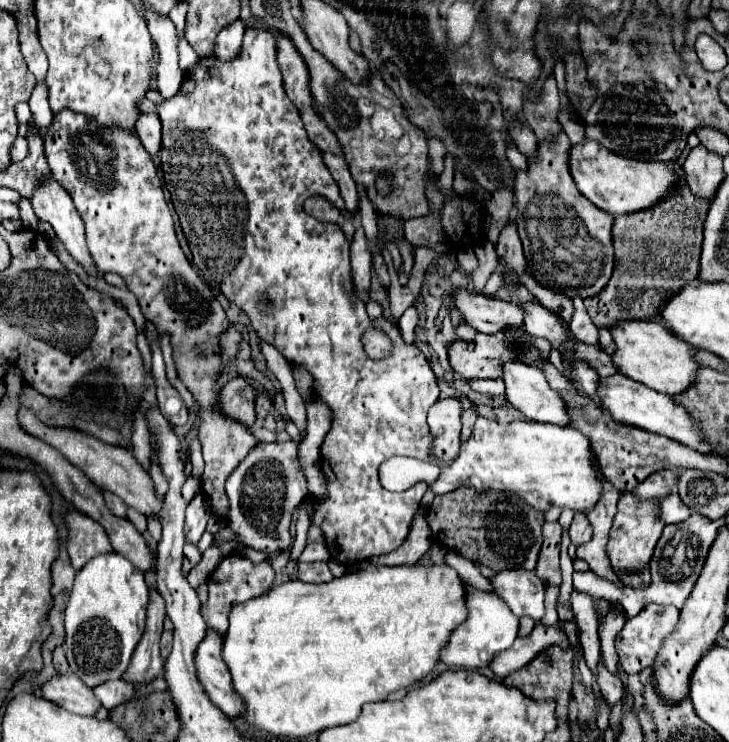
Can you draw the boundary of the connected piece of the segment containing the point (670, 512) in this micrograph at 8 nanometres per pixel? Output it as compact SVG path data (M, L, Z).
M675 492L661 500L661 520L665 524L683 522L689 516L691 516L691 510L687 510L687 506L683 506L683 502L679 502L679 496Z

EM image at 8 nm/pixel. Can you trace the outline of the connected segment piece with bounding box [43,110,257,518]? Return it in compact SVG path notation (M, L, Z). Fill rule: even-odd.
M61 110L59 114L55 114L53 124L49 126L43 140L45 140L45 156L53 172L53 178L57 178L61 186L71 194L75 208L85 222L87 248L95 264L99 266L99 272L119 274L125 280L127 288L137 296L143 316L155 324L159 334L171 336L177 376L187 386L193 400L199 404L201 420L197 428L199 428L199 440L203 444L203 458L205 458L205 470L201 474L201 492L209 498L211 508L215 508L211 510L213 516L225 518L229 510L229 500L223 484L231 474L231 470L235 470L235 466L257 446L257 438L249 432L247 426L225 416L219 408L221 384L217 380L221 376L221 366L223 366L219 338L225 330L229 330L231 322L225 316L223 306L215 300L211 288L199 278L199 274L193 270L193 266L189 264L187 256L179 246L179 240L175 236L173 216L165 202L155 164L151 156L143 150L135 132L123 128L117 128L117 132L113 132L105 126L99 128L97 122L93 126L93 122L85 114L73 110Z

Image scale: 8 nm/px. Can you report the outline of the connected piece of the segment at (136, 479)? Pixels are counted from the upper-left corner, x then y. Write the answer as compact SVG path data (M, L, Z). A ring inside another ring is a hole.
M21 406L19 408L19 424L23 426L23 430L43 442L47 442L49 446L53 446L55 450L59 450L73 466L81 468L85 472L85 476L97 484L101 490L109 490L113 494L117 494L127 506L135 508L137 512L141 512L145 518L157 518L161 520L161 504L163 500L157 498L155 494L155 484L151 480L151 476L147 474L147 470L135 460L133 452L119 448L119 446L111 446L105 444L101 440L97 440L95 436L83 434L83 432L75 432L75 430L63 430L63 428L49 428L45 424L41 424L37 420L37 416L33 414L33 410Z

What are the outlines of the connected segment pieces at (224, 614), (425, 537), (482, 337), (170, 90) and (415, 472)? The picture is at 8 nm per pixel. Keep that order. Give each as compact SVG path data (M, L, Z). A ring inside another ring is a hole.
M235 554L225 556L209 578L209 600L205 604L201 604L201 614L207 622L207 626L223 636L227 632L227 626L229 626L227 618L229 618L229 612L235 606L235 602L247 602L249 598L265 594L273 586L273 580L275 580L275 572L269 562L253 564L251 560L247 560L243 556L235 556Z
M417 514L405 542L397 550L393 550L393 552L389 552L385 556L369 558L369 564L383 564L383 566L417 564L417 560L427 552L429 546L431 546L431 530L426 516Z
M477 334L475 346L467 346L461 340L453 342L449 346L449 360L453 370L465 380L501 378L503 364L519 362L523 348L523 342L503 334Z
M143 2L143 16L159 56L155 64L155 88L163 98L173 98L185 76L178 64L179 34L173 22L155 14L147 2Z
M390 458L379 467L381 485L393 492L403 492L417 482L427 482L427 478L435 482L435 476L439 476L435 464L415 458Z

